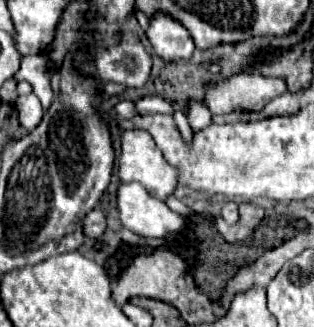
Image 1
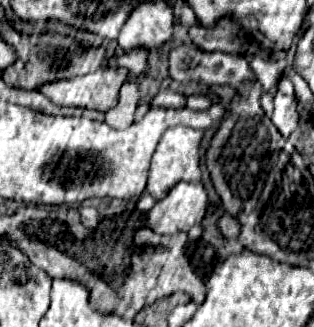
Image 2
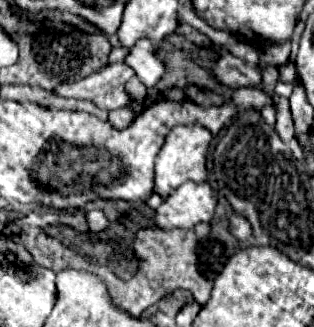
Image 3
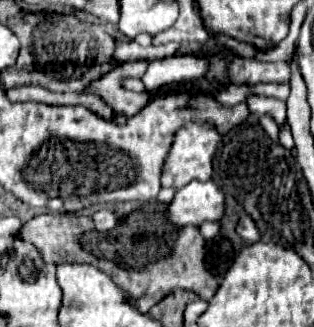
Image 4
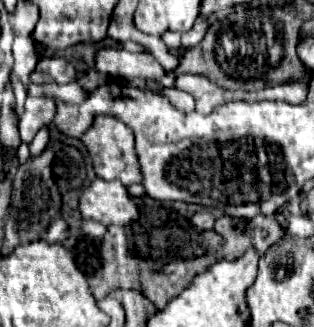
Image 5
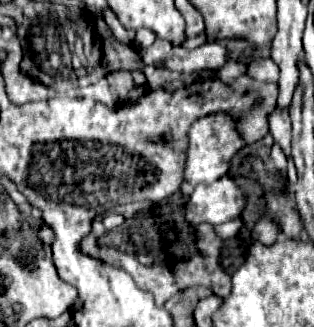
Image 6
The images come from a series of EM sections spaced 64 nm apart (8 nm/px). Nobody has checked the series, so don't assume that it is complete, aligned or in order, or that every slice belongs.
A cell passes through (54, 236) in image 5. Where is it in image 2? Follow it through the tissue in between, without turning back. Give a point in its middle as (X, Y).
(228, 226)

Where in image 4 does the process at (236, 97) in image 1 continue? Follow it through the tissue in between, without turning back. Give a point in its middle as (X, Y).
(110, 87)

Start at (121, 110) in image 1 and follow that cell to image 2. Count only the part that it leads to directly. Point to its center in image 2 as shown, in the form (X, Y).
(200, 103)

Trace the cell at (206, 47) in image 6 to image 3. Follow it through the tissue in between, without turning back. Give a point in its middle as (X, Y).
(149, 69)

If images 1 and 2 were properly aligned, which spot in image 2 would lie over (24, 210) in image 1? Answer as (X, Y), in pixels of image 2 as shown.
(289, 210)

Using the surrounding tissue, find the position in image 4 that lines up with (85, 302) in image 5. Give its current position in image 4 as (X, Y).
(228, 302)

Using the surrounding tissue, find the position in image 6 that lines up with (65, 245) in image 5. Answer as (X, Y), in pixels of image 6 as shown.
(248, 245)

